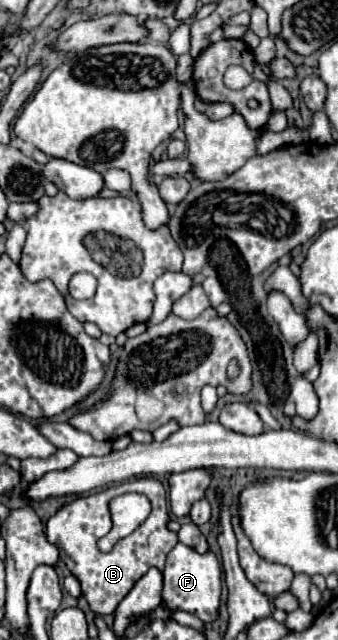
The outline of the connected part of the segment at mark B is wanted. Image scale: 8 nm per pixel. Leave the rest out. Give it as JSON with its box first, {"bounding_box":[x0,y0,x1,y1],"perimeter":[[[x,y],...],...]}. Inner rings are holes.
{"bounding_box":[45,478,179,616],"perimeter":[[[137,478],[137,480],[121,482],[117,486],[109,486],[107,490],[97,492],[97,494],[89,494],[89,496],[77,498],[71,504],[59,508],[57,514],[49,518],[49,522],[45,526],[45,534],[47,534],[47,540],[53,546],[59,548],[59,558],[65,562],[69,572],[79,578],[81,590],[83,590],[85,600],[89,602],[89,608],[97,616],[107,616],[107,614],[115,612],[119,602],[129,594],[129,590],[135,586],[135,582],[149,568],[155,566],[157,570],[163,570],[167,552],[179,542],[177,534],[167,528],[167,522],[169,522],[167,494],[165,494],[161,482],[155,480],[155,478]],[[125,492],[141,492],[141,494],[145,494],[151,500],[153,510],[151,510],[149,518],[135,532],[131,532],[129,536],[117,540],[117,544],[113,546],[111,552],[107,552],[107,554],[99,552],[97,550],[97,540],[103,534],[95,536],[97,530],[93,528],[93,522],[101,520],[101,522],[107,524],[107,528],[103,524],[101,530],[109,530],[111,522],[109,522],[109,516],[107,516],[109,514],[107,504],[109,504],[111,498],[115,498],[119,494],[125,494]],[[95,514],[103,514],[103,516],[95,516]]]}

